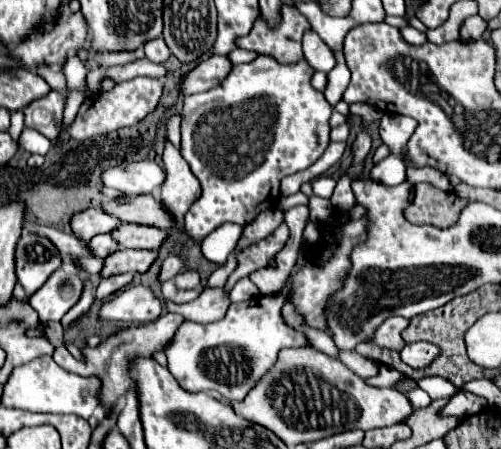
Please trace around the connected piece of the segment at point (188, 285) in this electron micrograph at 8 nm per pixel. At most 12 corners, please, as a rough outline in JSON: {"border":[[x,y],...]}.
{"border":[[185,271],[173,277],[177,289],[199,289],[199,273]]}

